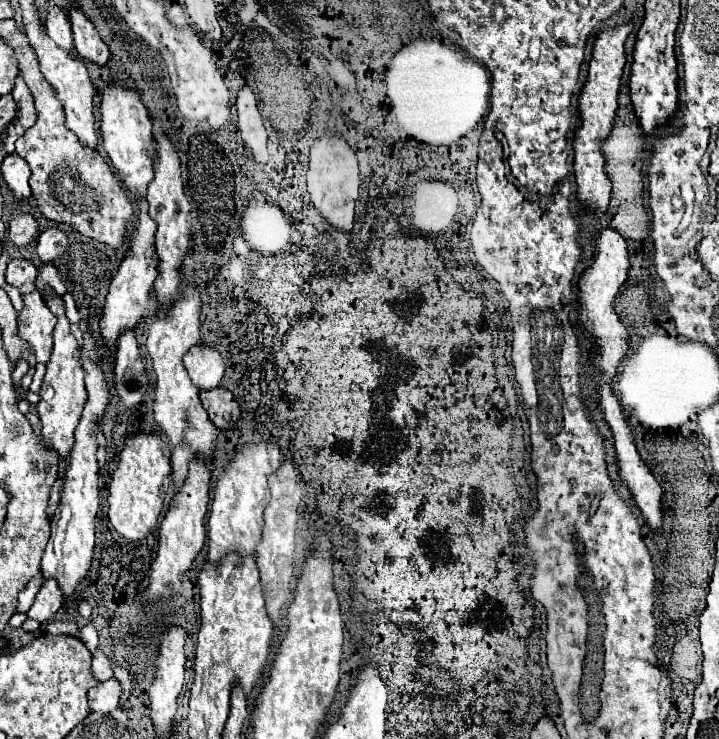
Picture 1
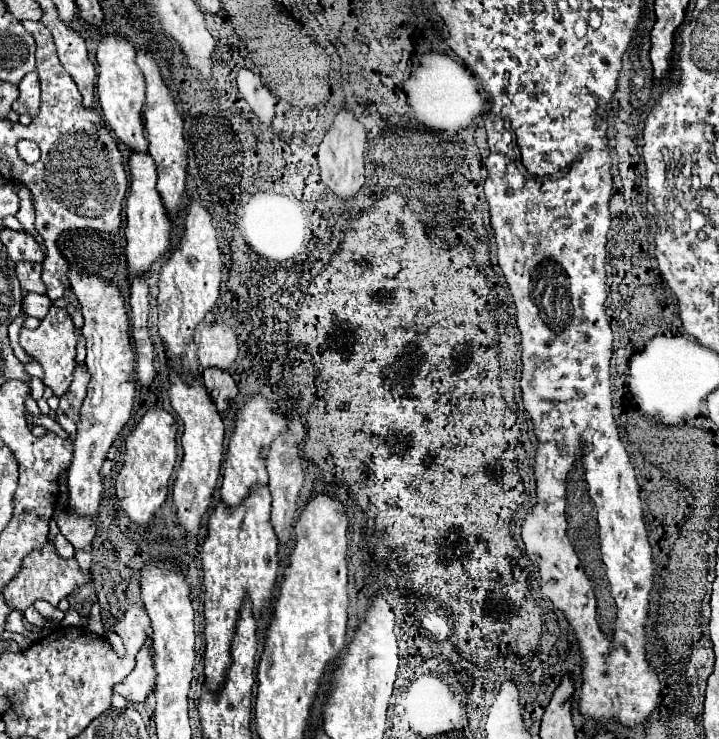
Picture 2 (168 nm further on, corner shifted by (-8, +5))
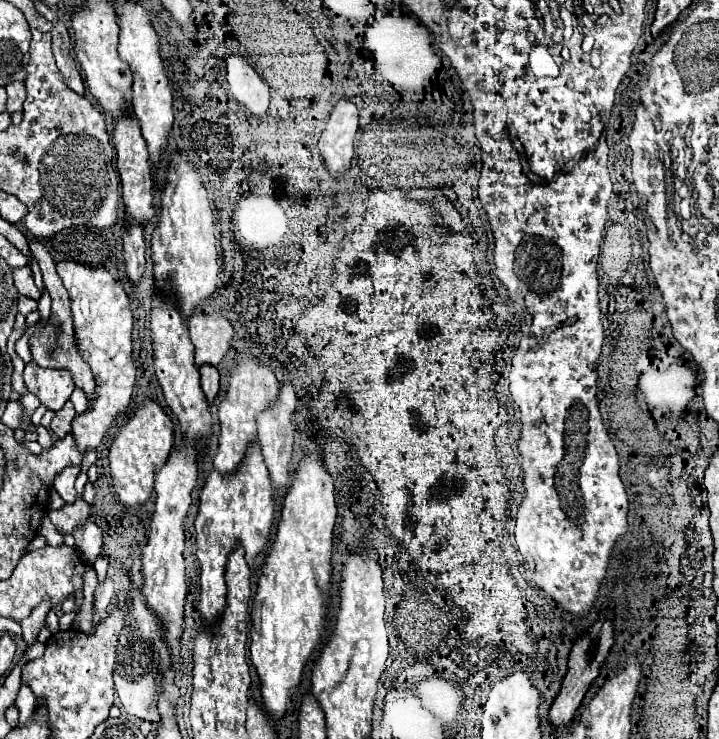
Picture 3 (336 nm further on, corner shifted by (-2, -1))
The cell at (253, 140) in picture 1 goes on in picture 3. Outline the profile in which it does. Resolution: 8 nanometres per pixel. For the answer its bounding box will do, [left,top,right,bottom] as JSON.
[226,53,270,115]

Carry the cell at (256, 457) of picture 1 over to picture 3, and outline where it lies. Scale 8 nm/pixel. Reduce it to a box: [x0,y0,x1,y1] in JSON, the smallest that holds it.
[214,353,278,475]

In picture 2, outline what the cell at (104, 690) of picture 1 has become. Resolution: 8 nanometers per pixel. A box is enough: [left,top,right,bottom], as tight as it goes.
[114,645,156,703]

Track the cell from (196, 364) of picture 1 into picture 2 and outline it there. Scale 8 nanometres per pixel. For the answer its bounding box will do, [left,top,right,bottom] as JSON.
[194,321,238,369]

